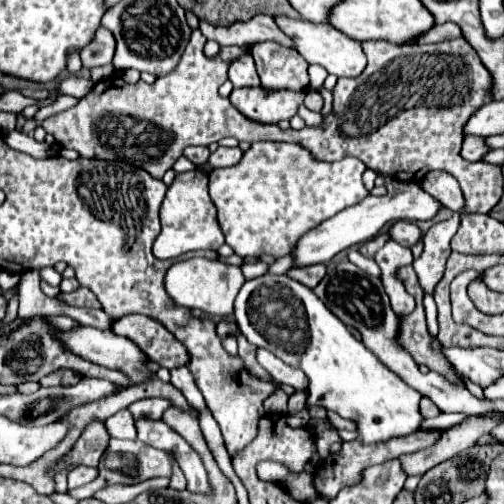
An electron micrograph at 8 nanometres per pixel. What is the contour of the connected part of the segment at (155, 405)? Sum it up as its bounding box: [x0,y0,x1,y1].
[128,399,170,419]

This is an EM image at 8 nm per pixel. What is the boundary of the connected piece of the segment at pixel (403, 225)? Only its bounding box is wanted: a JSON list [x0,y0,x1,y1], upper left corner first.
[390,221,422,247]

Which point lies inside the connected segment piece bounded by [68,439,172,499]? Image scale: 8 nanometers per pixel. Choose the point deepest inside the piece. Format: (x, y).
(126, 462)

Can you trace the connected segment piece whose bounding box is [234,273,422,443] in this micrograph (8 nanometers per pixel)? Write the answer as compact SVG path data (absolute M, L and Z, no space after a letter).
M268 273L268 283L248 283L248 287L242 289L242 293L236 297L234 303L234 315L240 331L244 337L260 347L272 351L278 359L282 359L286 365L302 369L310 379L310 395L308 395L308 407L322 405L326 409L336 411L340 417L352 419L356 417L358 433L366 443L386 441L390 437L408 435L418 429L422 415L418 409L418 403L422 395L414 389L410 389L398 375L382 367L378 357L366 345L346 329L346 325L314 295L312 289L306 285L290 279L288 275L272 275Z

